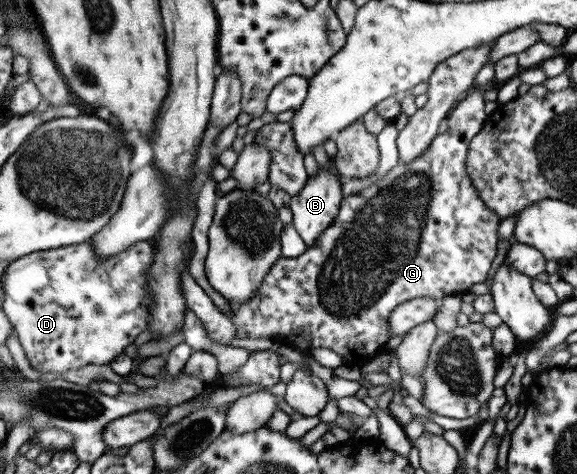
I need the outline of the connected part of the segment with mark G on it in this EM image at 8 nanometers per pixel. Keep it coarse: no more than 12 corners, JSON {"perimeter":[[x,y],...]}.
{"perimeter":[[471,86],[426,152],[340,201],[228,302],[235,337],[343,365],[483,283],[500,219],[464,165]]}

